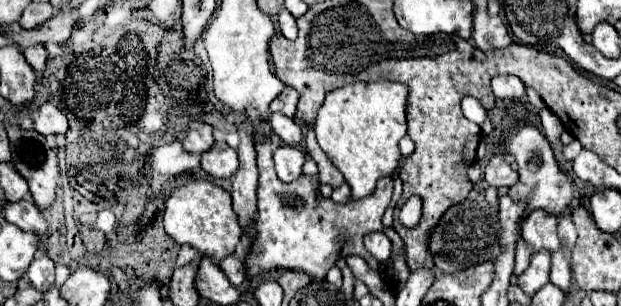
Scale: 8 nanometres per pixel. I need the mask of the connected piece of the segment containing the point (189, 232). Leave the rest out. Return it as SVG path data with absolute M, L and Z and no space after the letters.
M194 180L170 194L164 210L164 230L178 244L190 244L200 254L212 256L216 264L236 250L242 236L242 226L238 224L238 216L232 208L230 194L208 180Z

